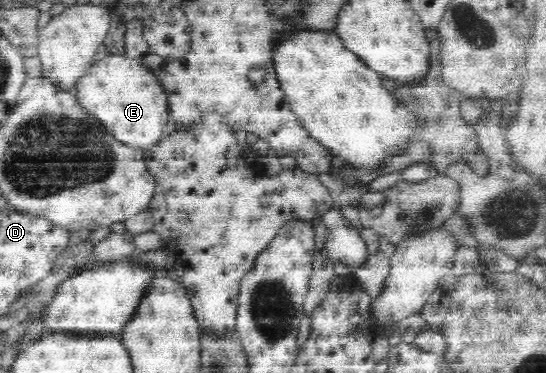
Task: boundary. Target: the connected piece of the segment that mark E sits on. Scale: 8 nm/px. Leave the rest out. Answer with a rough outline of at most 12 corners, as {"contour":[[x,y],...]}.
{"contour":[[124,52],[71,92],[118,141],[146,150],[169,129],[169,93]]}

